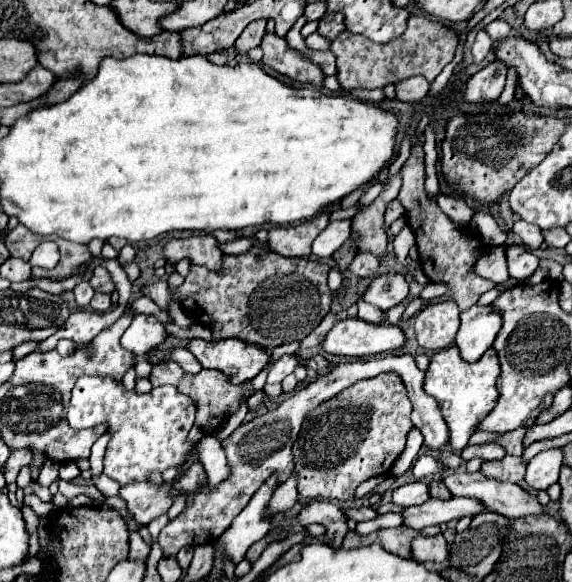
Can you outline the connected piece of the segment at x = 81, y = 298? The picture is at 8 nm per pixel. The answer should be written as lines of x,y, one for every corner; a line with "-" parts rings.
86,280
80,282
80,284
74,288
74,300
76,300
78,306
86,306
86,304
90,304
92,296
94,296
94,288
92,288
90,282
86,282

